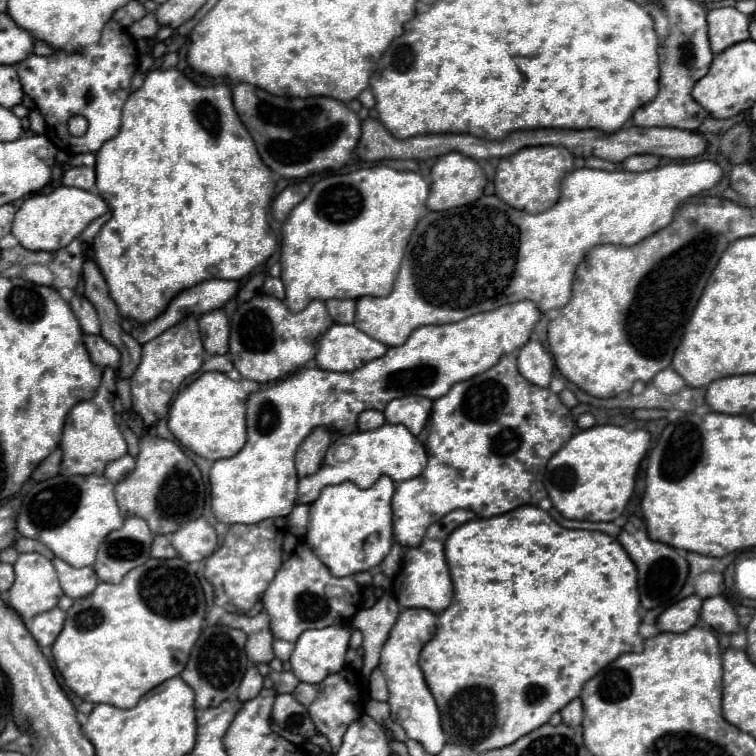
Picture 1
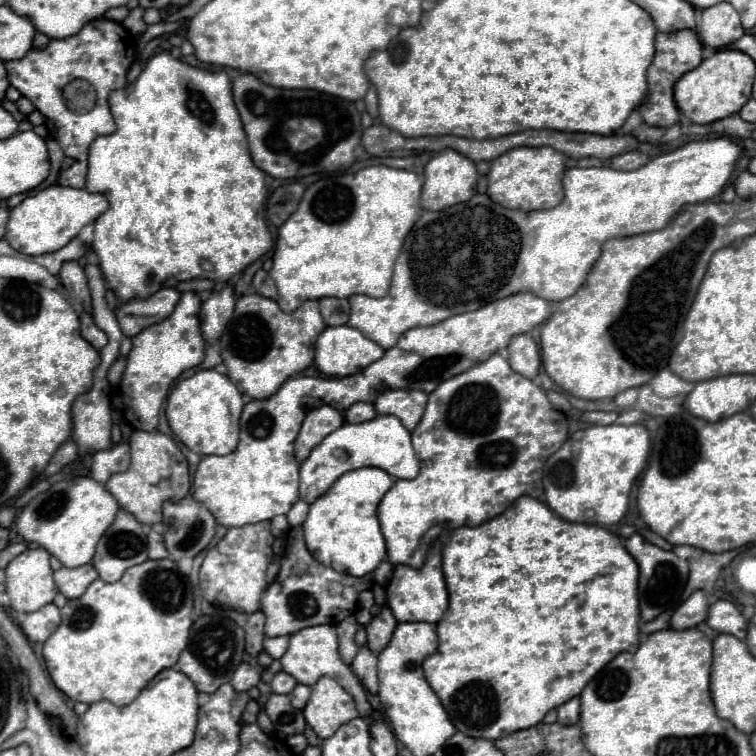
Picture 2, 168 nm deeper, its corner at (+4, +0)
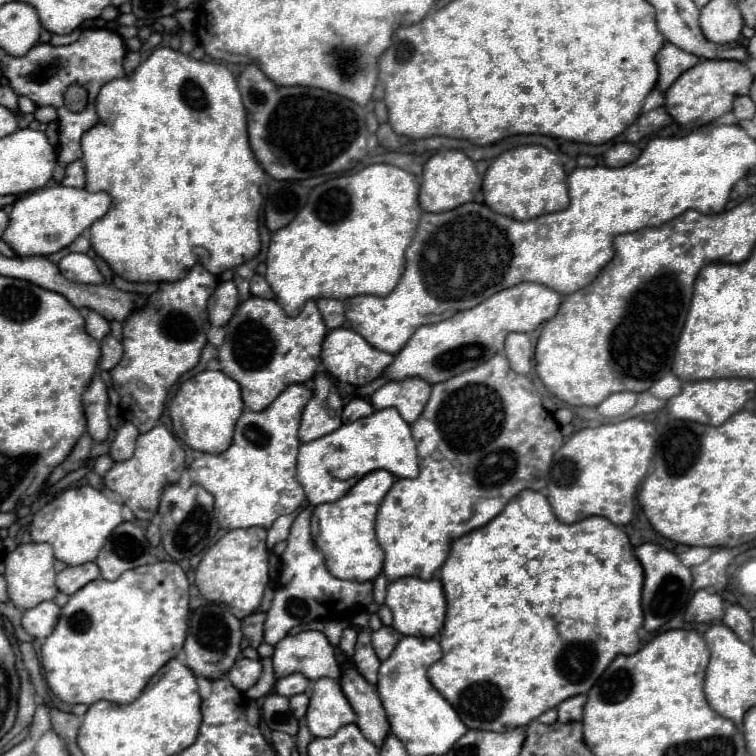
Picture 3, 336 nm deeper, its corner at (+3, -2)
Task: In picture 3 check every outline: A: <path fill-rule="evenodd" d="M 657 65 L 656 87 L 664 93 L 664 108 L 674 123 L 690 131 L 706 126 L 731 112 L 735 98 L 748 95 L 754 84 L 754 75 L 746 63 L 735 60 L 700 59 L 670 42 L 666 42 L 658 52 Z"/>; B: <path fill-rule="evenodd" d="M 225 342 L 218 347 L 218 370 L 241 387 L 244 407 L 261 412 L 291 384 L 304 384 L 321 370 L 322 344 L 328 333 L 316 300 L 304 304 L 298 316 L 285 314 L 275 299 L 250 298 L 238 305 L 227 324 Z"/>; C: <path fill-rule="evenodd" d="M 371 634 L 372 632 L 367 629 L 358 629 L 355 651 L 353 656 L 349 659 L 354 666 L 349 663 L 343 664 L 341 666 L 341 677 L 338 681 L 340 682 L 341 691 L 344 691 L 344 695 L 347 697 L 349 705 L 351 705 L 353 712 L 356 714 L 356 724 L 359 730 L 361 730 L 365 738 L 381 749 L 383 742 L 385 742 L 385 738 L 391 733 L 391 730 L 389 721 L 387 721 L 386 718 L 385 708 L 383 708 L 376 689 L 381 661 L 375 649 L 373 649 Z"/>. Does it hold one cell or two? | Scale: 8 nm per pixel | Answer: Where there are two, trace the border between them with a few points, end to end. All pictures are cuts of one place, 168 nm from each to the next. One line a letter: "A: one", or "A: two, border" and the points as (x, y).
A: two, border (699, 58), (681, 75), (664, 93)
B: one
C: two, border (354, 666), (367, 681), (375, 685)

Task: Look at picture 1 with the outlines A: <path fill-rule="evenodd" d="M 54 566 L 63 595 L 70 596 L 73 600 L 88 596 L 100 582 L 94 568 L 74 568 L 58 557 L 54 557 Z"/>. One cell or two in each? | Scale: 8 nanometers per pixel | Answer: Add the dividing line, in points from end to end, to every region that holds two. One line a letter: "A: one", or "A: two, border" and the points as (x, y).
A: one

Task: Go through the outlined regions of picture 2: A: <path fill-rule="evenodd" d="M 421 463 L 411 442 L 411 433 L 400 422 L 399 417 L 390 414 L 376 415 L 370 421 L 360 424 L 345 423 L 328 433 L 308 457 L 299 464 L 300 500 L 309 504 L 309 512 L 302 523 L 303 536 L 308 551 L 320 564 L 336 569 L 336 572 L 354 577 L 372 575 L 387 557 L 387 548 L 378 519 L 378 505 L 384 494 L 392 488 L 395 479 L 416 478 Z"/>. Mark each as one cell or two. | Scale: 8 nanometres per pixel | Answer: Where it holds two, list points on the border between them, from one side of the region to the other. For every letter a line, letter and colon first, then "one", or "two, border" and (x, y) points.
A: two, border (394, 479), (379, 467), (358, 467), (346, 471), (324, 493), (309, 504)

